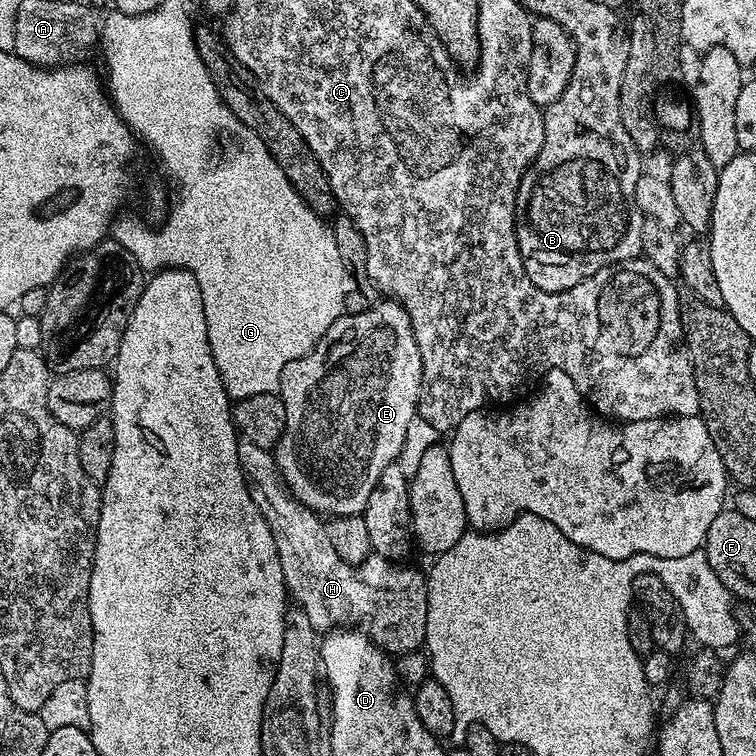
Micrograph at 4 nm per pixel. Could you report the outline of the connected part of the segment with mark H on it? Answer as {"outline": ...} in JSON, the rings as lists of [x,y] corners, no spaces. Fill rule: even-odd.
{"outline":[[[241,439],[237,448],[250,498],[254,498],[258,514],[262,514],[266,526],[270,526],[270,534],[274,534],[278,562],[282,562],[284,587],[291,603],[304,611],[317,633],[327,634],[347,626],[352,630],[359,629],[379,648],[397,657],[406,652],[421,651],[426,638],[428,609],[425,573],[397,567],[393,561],[375,554],[355,566],[342,562],[338,550],[334,550],[330,538],[326,538],[325,521],[306,505],[299,504],[284,485],[275,455],[246,439]]]}

